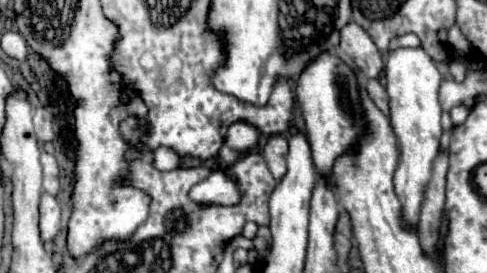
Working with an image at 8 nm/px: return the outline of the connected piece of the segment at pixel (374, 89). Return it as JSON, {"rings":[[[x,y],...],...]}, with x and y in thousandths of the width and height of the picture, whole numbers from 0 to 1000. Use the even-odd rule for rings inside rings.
{"rings":[[[756,289],[747,326],[756,326],[756,348],[760,348],[760,363],[768,370],[768,385],[772,385],[789,421],[797,421],[797,341],[793,341],[793,326],[780,311],[780,297],[776,297],[776,289]]]}

